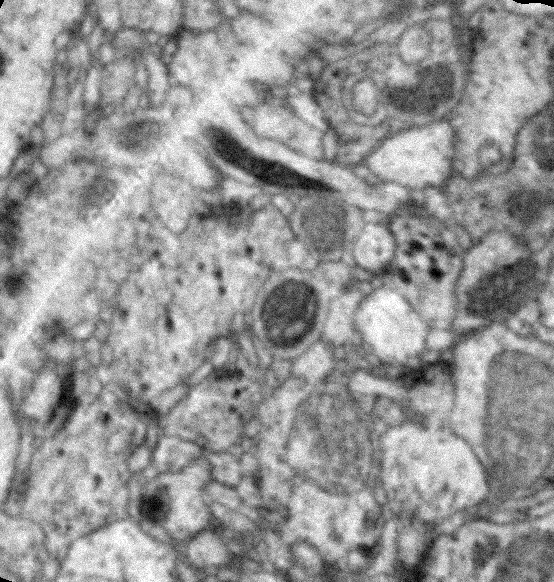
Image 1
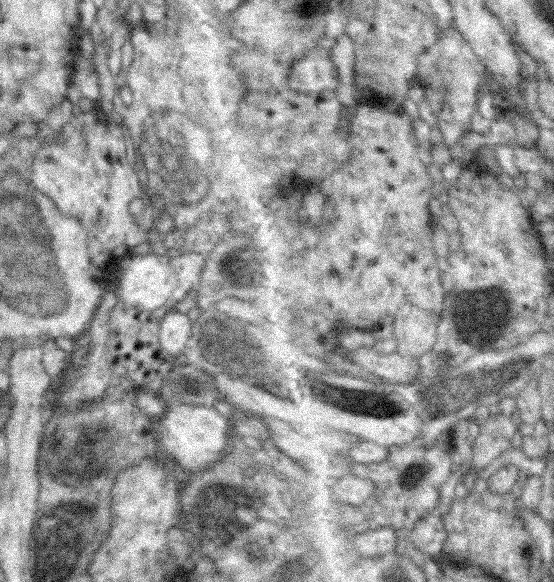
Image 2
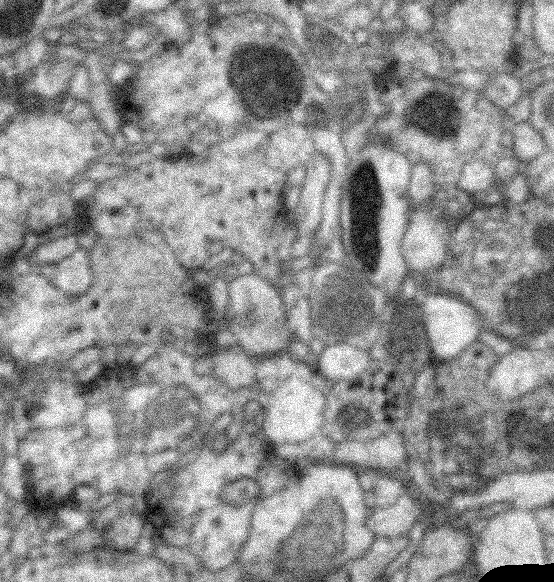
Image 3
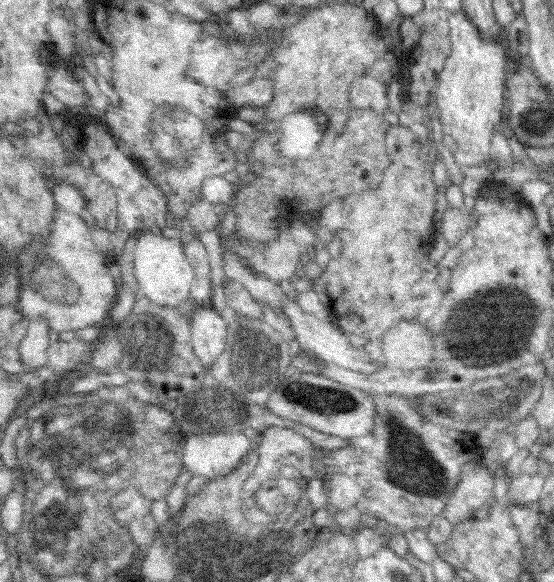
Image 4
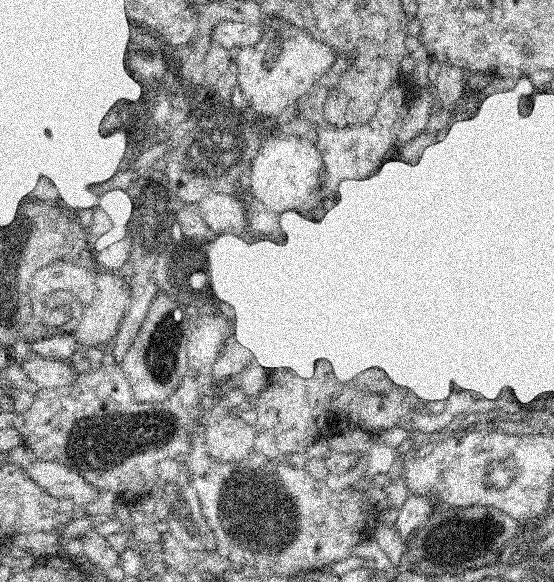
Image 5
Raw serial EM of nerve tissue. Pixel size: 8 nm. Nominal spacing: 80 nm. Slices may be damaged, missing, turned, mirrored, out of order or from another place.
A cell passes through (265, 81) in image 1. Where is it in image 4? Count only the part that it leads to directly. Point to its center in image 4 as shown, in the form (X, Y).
(342, 492)

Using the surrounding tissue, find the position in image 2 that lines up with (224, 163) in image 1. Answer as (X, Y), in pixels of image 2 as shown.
(369, 388)

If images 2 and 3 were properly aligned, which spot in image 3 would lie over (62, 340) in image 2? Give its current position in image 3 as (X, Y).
(365, 496)

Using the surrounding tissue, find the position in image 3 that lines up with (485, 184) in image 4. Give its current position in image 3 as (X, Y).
(129, 116)

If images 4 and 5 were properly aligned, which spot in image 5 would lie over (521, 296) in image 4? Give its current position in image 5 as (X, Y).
(287, 539)

